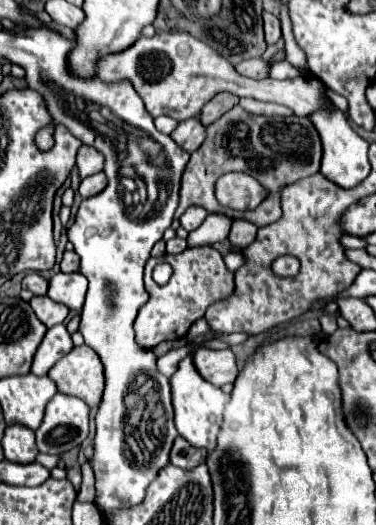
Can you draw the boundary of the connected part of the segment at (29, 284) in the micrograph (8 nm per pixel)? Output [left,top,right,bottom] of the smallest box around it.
[22,272,48,296]

